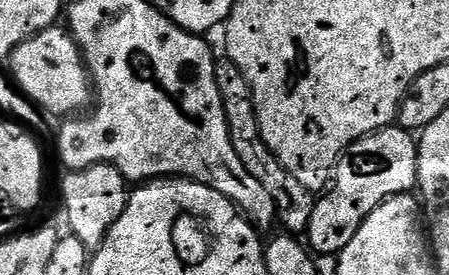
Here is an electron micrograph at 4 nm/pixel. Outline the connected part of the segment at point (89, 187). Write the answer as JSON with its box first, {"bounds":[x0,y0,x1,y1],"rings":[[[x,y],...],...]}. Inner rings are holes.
{"bounds":[62,164,128,252],"rings":[[[105,164],[89,166],[83,170],[71,170],[65,176],[67,178],[62,182],[62,206],[66,209],[66,222],[70,225],[68,227],[69,233],[74,234],[80,240],[84,240],[84,244],[91,252],[99,250],[104,244],[112,224],[116,224],[116,220],[126,207],[126,199],[128,197],[126,177],[116,167]]]}

